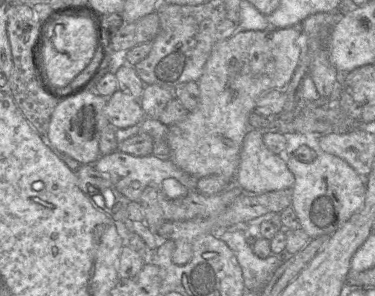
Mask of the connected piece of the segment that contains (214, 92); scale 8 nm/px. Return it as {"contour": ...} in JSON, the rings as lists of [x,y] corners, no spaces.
{"contour":[[[298,26],[270,28],[263,31],[237,30],[231,37],[217,42],[199,78],[199,103],[187,117],[168,126],[167,144],[170,159],[183,171],[199,179],[210,175],[220,175],[234,180],[240,162],[240,152],[245,135],[250,131],[248,116],[254,111],[257,100],[270,90],[284,90],[296,69],[299,57]]]}

